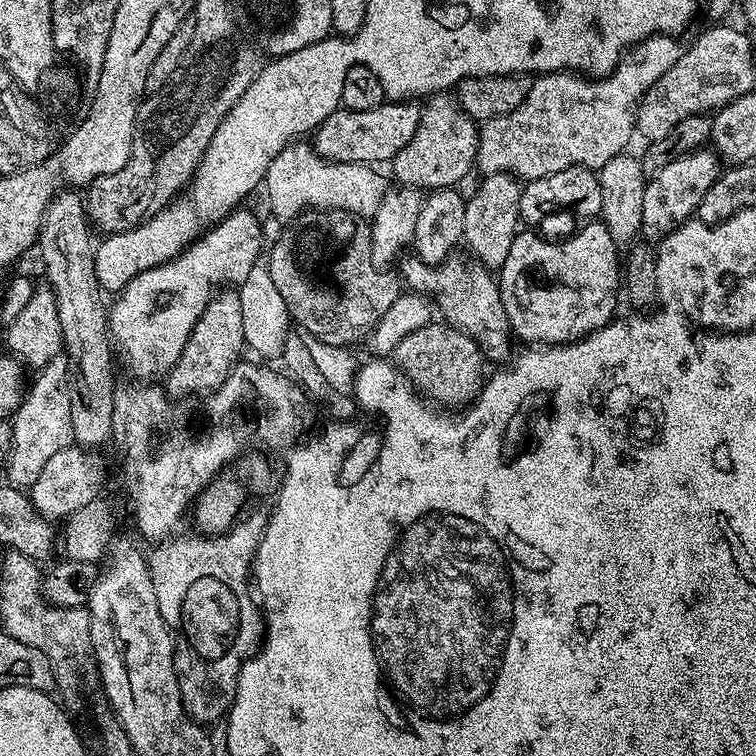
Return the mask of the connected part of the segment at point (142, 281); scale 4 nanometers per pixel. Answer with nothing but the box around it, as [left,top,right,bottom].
[108,210,266,382]

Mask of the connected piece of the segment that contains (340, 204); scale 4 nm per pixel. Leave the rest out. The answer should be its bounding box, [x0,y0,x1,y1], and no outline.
[262,142,386,222]

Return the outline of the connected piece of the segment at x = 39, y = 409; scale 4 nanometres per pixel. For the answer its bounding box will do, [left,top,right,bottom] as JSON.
[6,356,74,490]

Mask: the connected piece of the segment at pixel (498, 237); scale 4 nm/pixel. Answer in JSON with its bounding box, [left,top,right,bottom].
[463,172,521,270]

